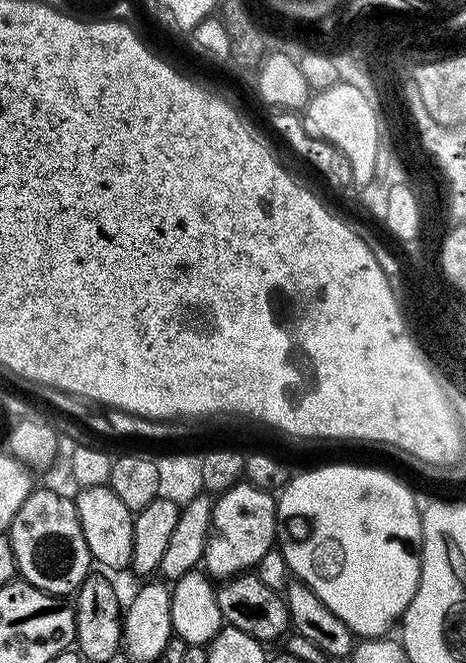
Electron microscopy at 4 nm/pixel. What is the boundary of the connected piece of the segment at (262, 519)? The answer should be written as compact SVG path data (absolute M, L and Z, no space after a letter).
M247 482L238 483L215 497L202 561L209 577L239 576L255 569L262 554L269 552L278 540L276 501L273 493L258 490L258 486Z

